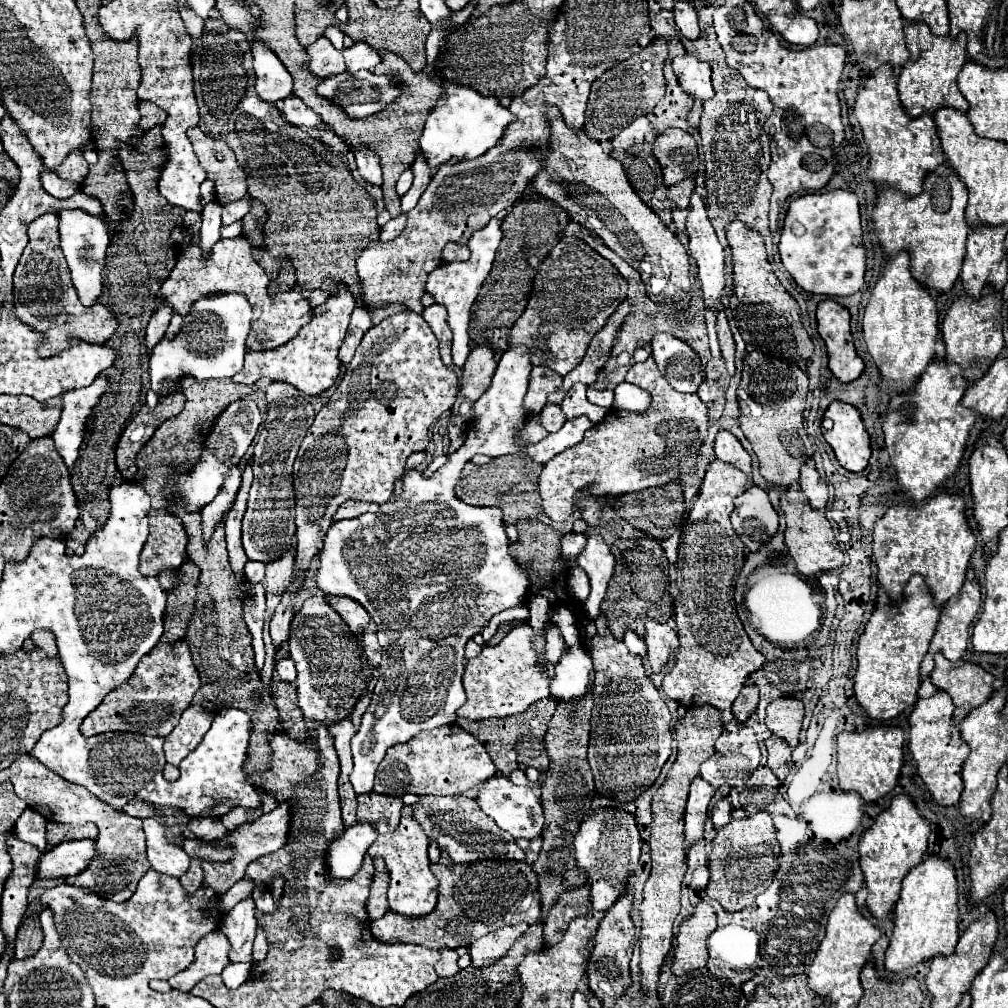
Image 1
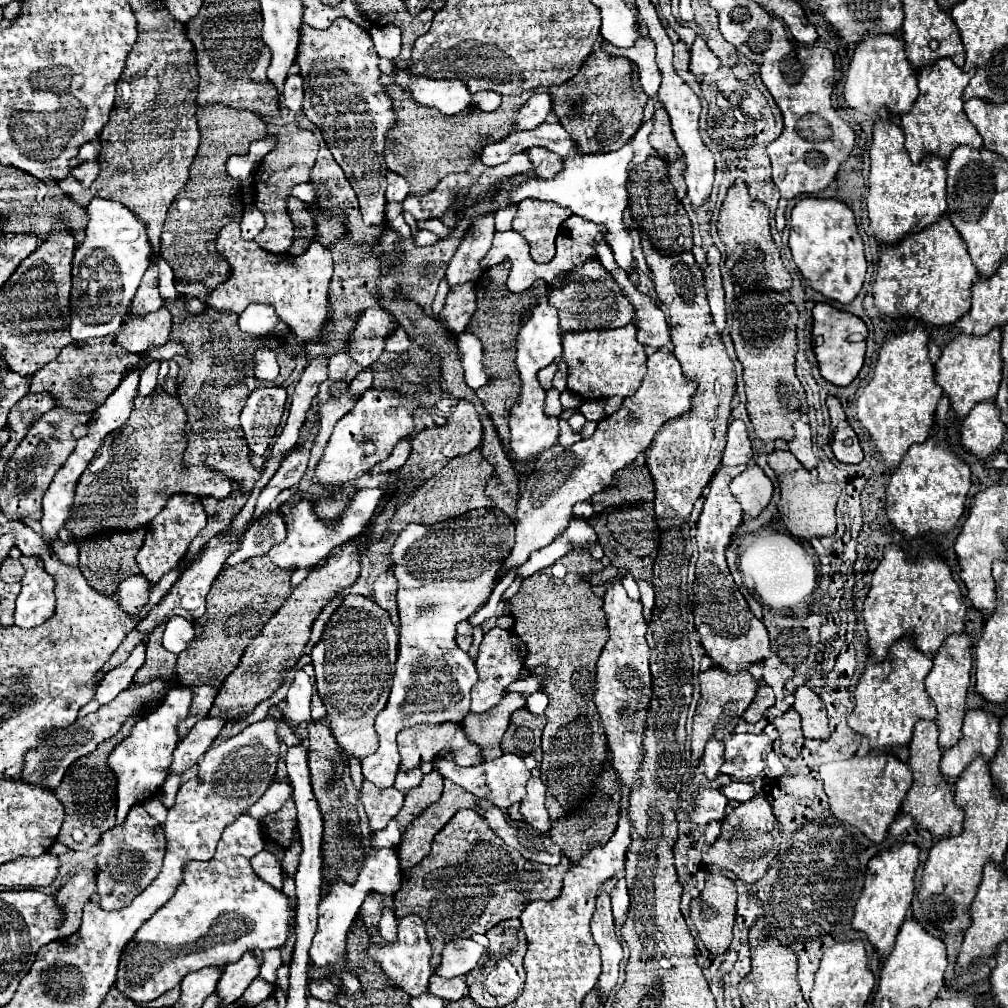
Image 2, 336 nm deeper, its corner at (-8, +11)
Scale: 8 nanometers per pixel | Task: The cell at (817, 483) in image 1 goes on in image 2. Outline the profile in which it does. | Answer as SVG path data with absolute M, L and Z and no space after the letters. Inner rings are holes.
M794 422L794 438L790 440L790 452L798 458L798 462L802 462L802 466L808 472L816 470L816 456L812 452L812 440L810 440L810 426L806 422Z

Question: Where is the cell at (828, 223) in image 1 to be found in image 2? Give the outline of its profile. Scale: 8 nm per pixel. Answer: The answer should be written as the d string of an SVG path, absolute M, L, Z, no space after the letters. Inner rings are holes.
M802 198L790 216L790 250L802 276L826 298L842 304L852 302L862 290L866 276L866 258L856 218L850 206L838 198Z

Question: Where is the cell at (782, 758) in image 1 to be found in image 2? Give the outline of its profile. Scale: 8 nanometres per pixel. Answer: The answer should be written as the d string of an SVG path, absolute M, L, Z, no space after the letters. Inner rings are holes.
M790 708L784 716L776 718L776 730L780 732L780 740L782 740L782 754L792 760L798 758L804 742L798 712Z

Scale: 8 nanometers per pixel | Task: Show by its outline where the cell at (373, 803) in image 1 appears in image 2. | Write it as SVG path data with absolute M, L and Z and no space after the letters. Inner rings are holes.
M406 770L406 772L396 776L394 788L398 788L400 792L408 792L408 790L416 788L420 782L422 782L422 772L420 770Z

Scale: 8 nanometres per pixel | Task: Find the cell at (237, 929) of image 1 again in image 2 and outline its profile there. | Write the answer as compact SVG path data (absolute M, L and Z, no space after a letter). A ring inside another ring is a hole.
M246 952L238 962L228 964L222 970L222 978L216 988L220 1002L230 1004L238 1000L244 994L244 990L250 986L250 982L258 976L258 968L260 968L260 962L254 956L254 952Z

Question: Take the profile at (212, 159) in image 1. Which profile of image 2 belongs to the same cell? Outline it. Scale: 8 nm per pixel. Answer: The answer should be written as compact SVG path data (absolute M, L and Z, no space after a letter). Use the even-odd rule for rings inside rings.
M298 124L270 126L268 134L276 138L276 148L262 158L254 174L254 204L266 216L266 226L258 234L256 242L266 252L282 254L282 252L288 252L290 242L294 240L294 226L286 214L286 198L290 196L290 188L294 184L310 182L310 168L316 162L318 140L310 130L300 128Z

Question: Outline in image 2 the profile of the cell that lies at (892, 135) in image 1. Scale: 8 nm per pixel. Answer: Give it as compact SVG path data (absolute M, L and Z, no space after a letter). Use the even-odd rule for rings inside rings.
M890 118L876 120L872 134L870 192L866 198L870 228L878 242L894 244L906 234L930 226L946 212L946 160L926 154L920 164L912 164L904 148L904 130Z

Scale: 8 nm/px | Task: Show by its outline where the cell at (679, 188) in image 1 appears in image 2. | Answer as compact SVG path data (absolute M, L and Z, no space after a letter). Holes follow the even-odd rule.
M676 160L672 164L668 164L668 178L676 190L676 196L682 200L686 196L686 182L684 182L684 160Z

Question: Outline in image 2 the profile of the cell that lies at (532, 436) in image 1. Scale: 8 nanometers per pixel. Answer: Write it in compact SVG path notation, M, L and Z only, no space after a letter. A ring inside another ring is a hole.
M560 420L560 438L558 438L558 442L562 446L570 446L570 444L578 442L578 436L572 432L572 428L568 426L566 420Z

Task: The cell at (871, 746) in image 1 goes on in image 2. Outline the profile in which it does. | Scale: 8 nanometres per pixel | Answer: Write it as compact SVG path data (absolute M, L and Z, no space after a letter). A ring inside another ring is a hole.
M890 752L866 756L854 754L846 760L828 762L820 768L820 776L824 780L824 792L830 798L832 814L838 820L858 826L858 830L862 830L862 834L866 834L874 842L884 840L888 826L900 812L902 800L912 782L910 766Z

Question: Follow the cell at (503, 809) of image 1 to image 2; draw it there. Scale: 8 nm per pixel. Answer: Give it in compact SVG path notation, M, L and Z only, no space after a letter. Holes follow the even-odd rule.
M502 754L500 758L482 762L478 766L468 766L468 768L462 768L462 766L454 764L452 760L446 762L446 760L438 758L438 768L444 778L452 780L454 784L462 786L466 792L470 792L478 798L490 800L498 808L508 808L510 804L520 802L526 796L526 782L530 778L530 770L524 766L524 760L516 754Z

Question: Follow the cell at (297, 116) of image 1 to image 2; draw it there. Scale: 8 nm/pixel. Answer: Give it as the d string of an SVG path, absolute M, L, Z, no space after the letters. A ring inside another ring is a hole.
M288 76L284 82L282 104L294 112L300 112L302 100L304 100L304 80L300 76Z

